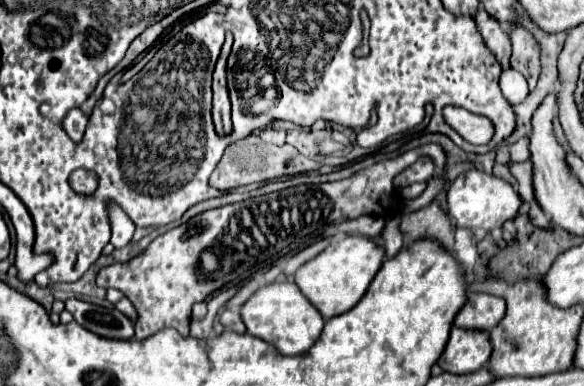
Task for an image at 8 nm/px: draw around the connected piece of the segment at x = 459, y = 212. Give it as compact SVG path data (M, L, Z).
M469 170L459 174L447 190L447 214L455 220L459 228L483 228L491 232L493 228L501 228L505 220L515 218L519 206L521 198L511 184L481 170Z

